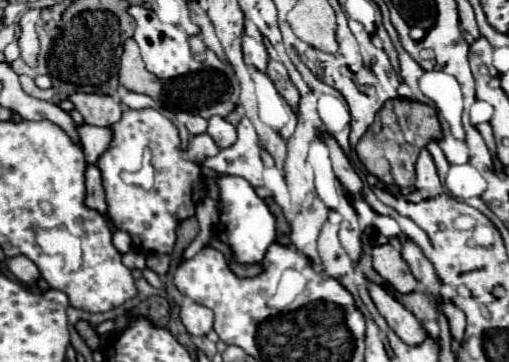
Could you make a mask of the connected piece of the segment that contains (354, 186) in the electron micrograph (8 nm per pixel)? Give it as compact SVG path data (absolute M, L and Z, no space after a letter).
M323 136L323 142L327 144L329 152L331 152L331 162L333 162L333 172L337 176L337 180L343 184L343 188L347 190L349 196L353 198L359 198L363 200L363 182L361 178L357 176L357 172L353 170L353 166L349 164L347 156L343 154L343 150L339 148L339 144L329 138L329 136Z

